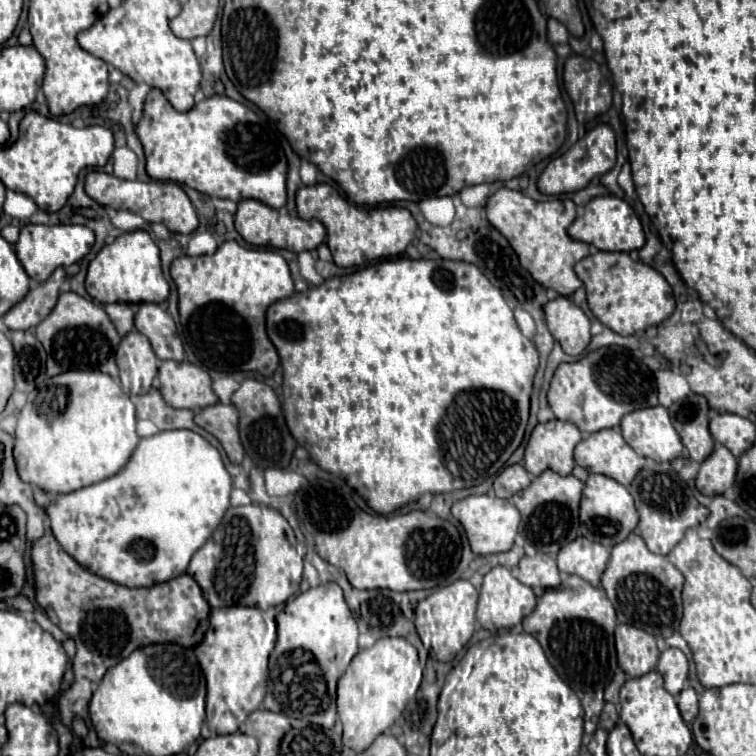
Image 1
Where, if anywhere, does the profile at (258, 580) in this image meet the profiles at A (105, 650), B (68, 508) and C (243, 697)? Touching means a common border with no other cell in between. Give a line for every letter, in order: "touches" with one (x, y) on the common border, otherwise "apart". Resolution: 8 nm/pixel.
A: touches (200, 589)
B: touches (206, 540)
C: touches (260, 608)

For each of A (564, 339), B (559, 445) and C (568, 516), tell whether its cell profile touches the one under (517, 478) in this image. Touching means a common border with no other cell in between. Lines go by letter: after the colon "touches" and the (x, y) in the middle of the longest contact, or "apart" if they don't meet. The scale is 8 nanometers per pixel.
A: apart
B: touches (526, 469)
C: touches (522, 488)

